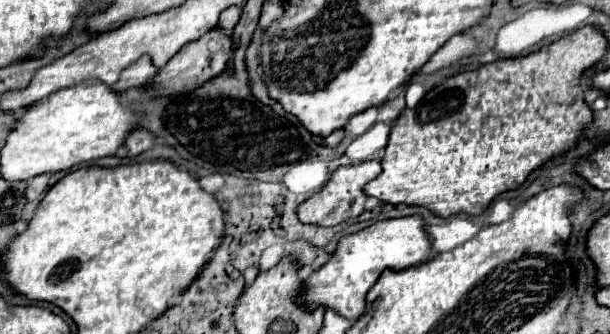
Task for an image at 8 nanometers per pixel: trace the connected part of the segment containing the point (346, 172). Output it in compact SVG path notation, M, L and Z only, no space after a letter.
M370 160L370 162L360 162L360 164L348 164L348 166L340 166L338 170L332 172L330 180L326 182L326 186L322 190L318 190L316 194L312 194L306 202L302 202L296 208L298 220L302 224L316 224L316 226L336 226L342 224L350 218L356 218L364 212L364 200L366 194L362 192L364 184L368 180L374 180L378 174L382 172L382 166L378 160Z

